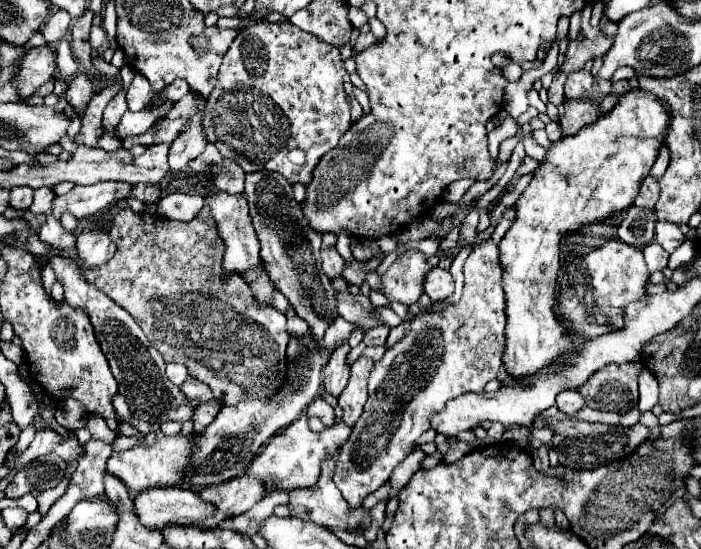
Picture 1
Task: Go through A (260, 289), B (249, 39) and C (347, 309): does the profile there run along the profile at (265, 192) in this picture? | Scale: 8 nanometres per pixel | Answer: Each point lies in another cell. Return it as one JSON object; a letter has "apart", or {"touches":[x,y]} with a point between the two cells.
{"A":{"touches":[270,277]},"B":{"touches":[272,171]},"C":{"touches":[337,304]}}

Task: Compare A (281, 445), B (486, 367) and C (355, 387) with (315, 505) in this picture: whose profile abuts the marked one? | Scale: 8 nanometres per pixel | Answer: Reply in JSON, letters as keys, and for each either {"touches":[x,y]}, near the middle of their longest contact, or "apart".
{"A":{"touches":[321,467]},"B":{"touches":[338,489]},"C":"apart"}

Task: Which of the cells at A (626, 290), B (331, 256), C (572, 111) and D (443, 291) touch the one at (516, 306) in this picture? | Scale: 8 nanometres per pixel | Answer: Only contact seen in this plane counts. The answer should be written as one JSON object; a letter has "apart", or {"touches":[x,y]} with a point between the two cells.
{"A":{"touches":[555,307]},"B":"apart","C":{"touches":[582,127]},"D":"apart"}

